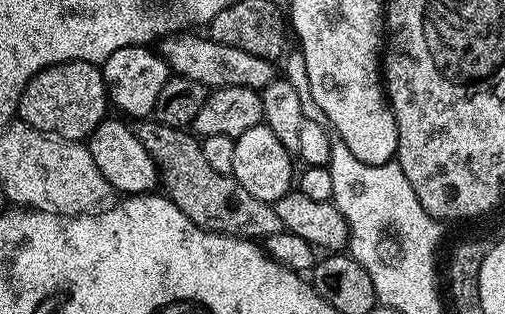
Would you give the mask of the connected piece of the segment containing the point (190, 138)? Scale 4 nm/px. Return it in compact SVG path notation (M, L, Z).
M142 121L137 124L136 134L140 145L148 149L152 161L158 166L161 186L164 188L166 198L171 199L191 219L197 227L203 227L205 231L215 231L221 235L241 235L255 241L265 241L272 233L280 233L284 228L280 217L276 217L273 206L248 193L240 181L236 181L233 175L221 175L208 165L202 152L201 142L189 130L180 127L166 127L157 121Z

